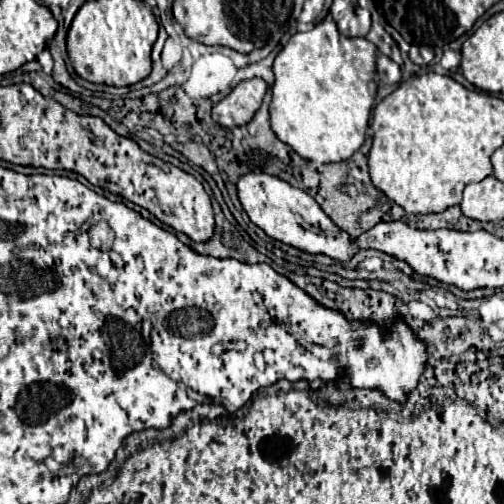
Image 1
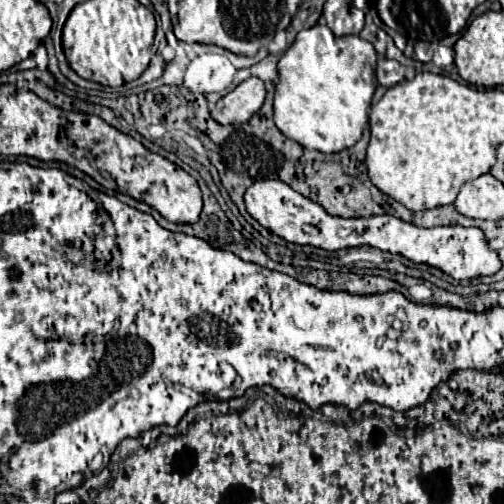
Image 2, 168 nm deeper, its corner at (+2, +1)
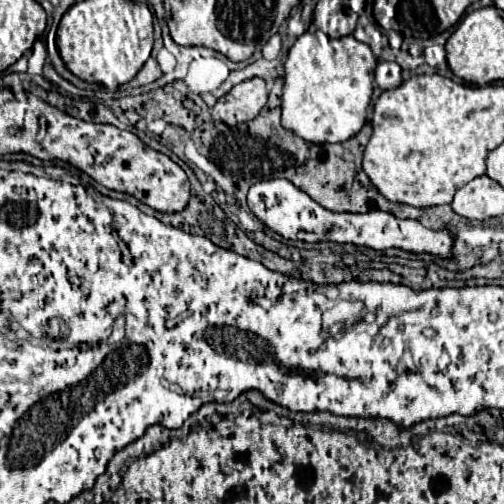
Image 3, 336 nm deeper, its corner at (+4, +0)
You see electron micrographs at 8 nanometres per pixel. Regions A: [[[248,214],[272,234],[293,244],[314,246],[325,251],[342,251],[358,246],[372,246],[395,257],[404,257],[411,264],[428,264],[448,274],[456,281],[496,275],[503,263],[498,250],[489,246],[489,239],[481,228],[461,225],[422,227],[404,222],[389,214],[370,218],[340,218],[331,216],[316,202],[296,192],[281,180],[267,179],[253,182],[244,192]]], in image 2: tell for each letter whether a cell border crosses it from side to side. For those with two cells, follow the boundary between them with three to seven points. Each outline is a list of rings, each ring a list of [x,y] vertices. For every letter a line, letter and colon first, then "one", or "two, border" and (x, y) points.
A: one

